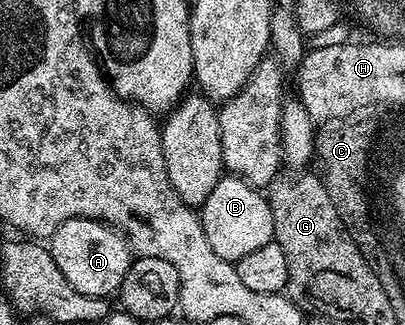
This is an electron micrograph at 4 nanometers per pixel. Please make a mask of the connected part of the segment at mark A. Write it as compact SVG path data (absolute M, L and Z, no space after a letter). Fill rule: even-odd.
M93 218L67 220L48 239L47 249L55 264L59 264L59 272L63 272L63 276L71 280L71 285L87 296L109 298L116 295L129 271L129 241L108 222L97 222Z

